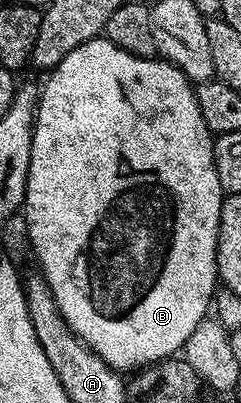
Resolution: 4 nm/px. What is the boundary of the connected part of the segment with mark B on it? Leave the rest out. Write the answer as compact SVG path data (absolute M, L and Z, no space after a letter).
M98 37L87 41L83 45L79 45L71 53L67 53L67 57L63 57L63 61L59 61L59 65L48 72L49 79L39 91L37 101L37 113L33 124L33 144L31 145L31 165L29 166L29 176L27 177L27 193L25 194L25 205L23 214L27 225L29 226L28 246L33 246L33 251L37 254L37 263L40 274L45 276L47 285L51 285L51 293L55 297L55 305L59 305L59 313L63 313L63 317L67 321L67 325L71 330L88 345L92 351L99 353L99 357L103 357L103 361L107 361L107 365L111 365L115 370L122 373L133 373L138 369L149 366L150 363L159 363L163 359L176 356L178 352L184 348L187 337L191 337L191 332L195 330L195 325L199 325L199 321L207 318L208 309L211 307L211 300L214 298L215 290L219 280L217 278L217 226L219 225L219 217L221 216L221 201L223 192L221 182L217 176L215 169L215 161L213 160L214 140L211 133L207 129L207 125L203 121L203 113L199 113L199 105L197 104L197 92L194 84L188 79L178 67L173 66L168 61L162 61L160 58L141 59L138 55L127 53L123 49L119 49L111 40L104 37Z

